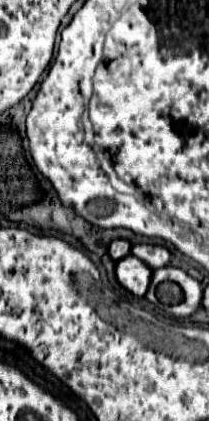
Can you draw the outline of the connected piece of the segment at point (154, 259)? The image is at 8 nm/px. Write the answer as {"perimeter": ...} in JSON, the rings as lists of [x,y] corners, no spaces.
{"perimeter":[[[145,243],[133,245],[131,255],[141,259],[151,269],[159,269],[159,267],[165,267],[169,263],[169,251],[165,247],[159,247],[159,245],[145,245]]]}

